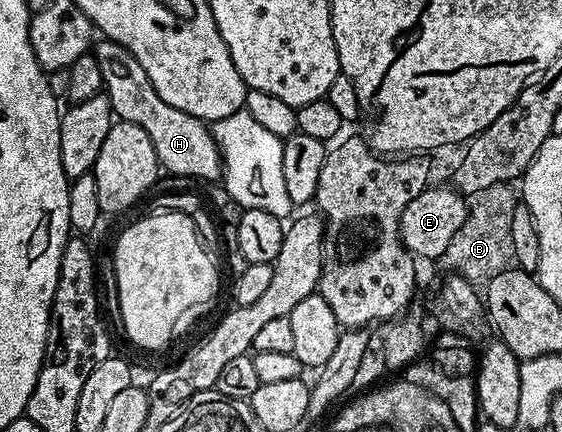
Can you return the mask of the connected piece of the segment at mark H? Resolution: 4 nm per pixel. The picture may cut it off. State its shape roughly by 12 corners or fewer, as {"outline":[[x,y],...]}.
{"outline":[[121,44],[93,53],[118,121],[153,140],[164,171],[223,173],[208,123],[165,104]]}

